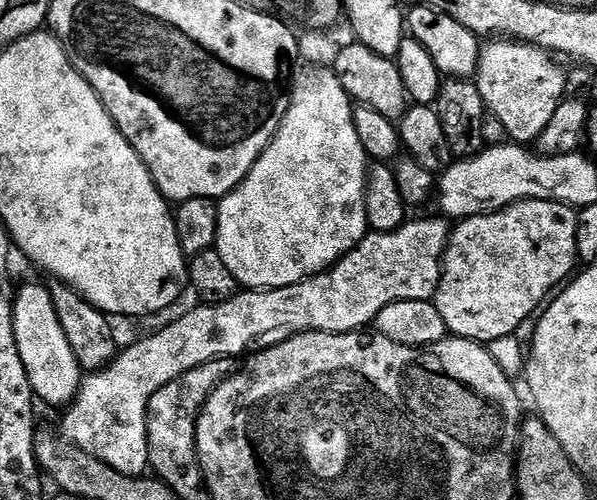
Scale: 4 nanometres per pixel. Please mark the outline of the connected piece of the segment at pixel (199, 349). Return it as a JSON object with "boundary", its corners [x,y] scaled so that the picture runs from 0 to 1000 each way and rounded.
{"boundary":[[[734,434],[710,444],[683,440],[658,464],[616,466],[553,540],[477,576],[409,578],[382,604],[328,610],[328,620],[303,630],[275,660],[223,686],[178,740],[147,746],[137,758],[126,802],[116,812],[117,882],[184,932],[226,924],[221,932],[208,930],[206,948],[218,956],[241,954],[250,940],[250,800],[256,784],[276,776],[296,752],[360,716],[392,718],[394,708],[442,700],[519,660],[553,668],[608,660],[626,646],[638,616],[660,604],[724,602],[735,580],[742,506],[749,502],[749,478],[757,462],[750,438]]]}

